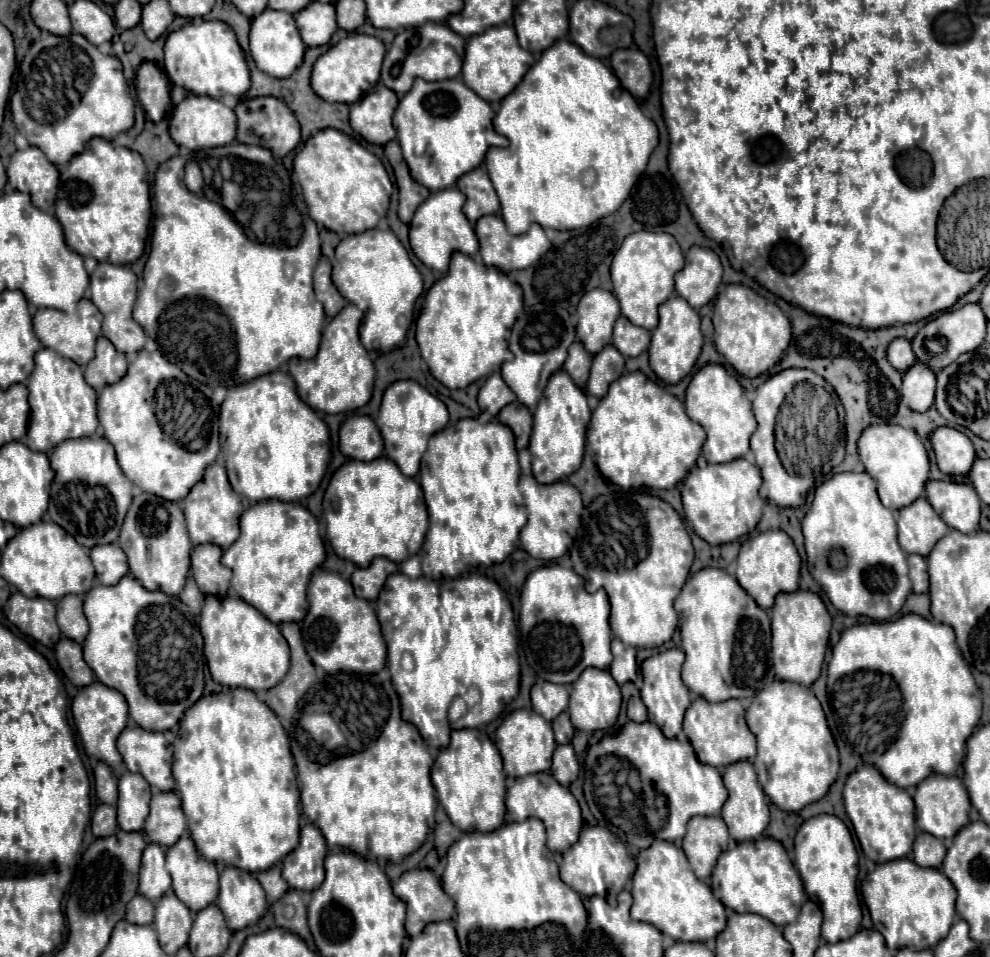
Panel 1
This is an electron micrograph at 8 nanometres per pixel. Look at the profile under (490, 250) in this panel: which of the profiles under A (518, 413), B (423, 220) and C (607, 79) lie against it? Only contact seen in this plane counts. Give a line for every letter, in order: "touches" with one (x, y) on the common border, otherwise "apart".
A: apart
B: touches (476, 238)
C: touches (520, 233)

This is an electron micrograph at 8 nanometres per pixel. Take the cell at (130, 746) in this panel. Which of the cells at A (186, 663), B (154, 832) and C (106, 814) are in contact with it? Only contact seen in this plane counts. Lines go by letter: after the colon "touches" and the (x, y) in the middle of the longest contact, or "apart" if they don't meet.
A: touches (145, 729)
B: touches (164, 791)
C: apart

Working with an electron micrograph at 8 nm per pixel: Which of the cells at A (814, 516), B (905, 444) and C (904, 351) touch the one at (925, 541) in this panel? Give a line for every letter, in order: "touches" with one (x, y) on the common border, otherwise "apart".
A: touches (901, 546)
B: touches (909, 504)
C: apart

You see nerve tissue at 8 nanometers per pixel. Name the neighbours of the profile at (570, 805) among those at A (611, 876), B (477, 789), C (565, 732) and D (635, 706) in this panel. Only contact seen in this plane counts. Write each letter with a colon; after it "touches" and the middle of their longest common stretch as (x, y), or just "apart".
A: touches (574, 843)
B: touches (504, 801)
C: apart
D: apart

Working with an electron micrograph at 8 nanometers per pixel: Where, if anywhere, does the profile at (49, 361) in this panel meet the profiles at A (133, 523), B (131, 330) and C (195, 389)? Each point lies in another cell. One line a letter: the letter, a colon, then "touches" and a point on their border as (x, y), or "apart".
A: apart
B: apart
C: touches (97, 412)

